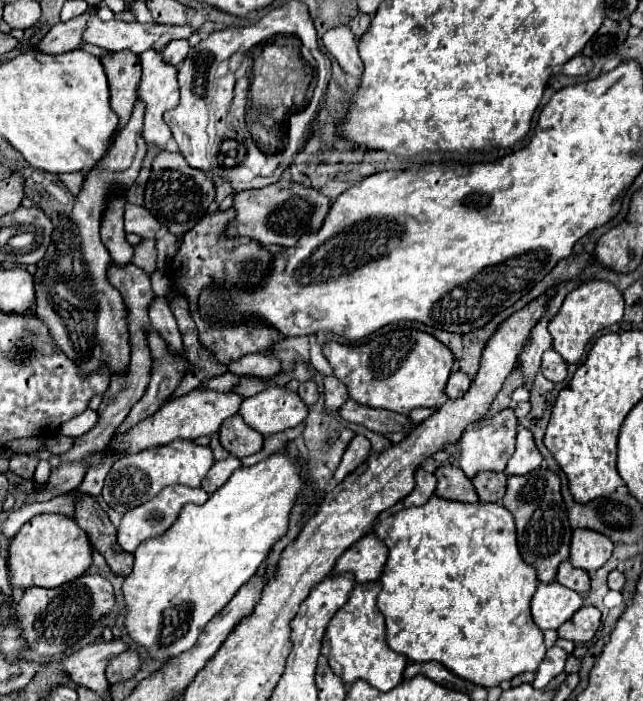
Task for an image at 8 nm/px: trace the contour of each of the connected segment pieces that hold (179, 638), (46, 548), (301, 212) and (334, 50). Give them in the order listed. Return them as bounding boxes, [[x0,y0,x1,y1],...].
[[123,452,301,664],[7,514,91,590],[229,180,331,246],[323,26,363,80]]

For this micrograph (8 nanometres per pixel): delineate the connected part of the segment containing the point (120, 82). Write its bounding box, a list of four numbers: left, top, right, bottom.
[101,50,141,132]

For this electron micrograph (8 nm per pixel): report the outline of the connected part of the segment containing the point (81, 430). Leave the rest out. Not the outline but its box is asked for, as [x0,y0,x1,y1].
[59,410,97,438]

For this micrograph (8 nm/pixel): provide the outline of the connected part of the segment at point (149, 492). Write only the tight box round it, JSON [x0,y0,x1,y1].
[103,442,213,514]

